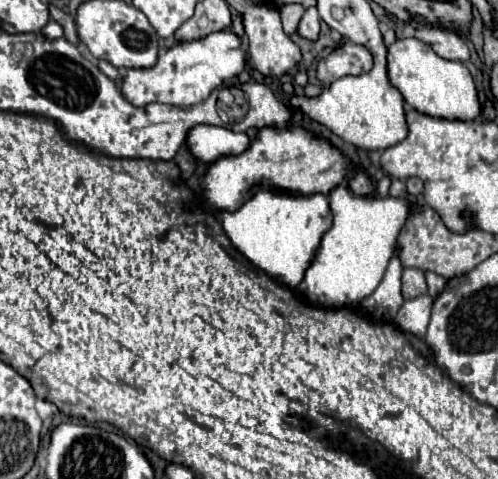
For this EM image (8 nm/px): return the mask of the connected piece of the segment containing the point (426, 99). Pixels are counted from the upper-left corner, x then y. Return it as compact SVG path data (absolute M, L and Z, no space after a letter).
M400 38L392 46L388 46L388 78L390 78L390 84L400 90L402 98L420 114L426 114L432 118L468 122L468 120L476 120L482 112L482 106L478 100L478 90L474 86L474 78L472 78L470 70L462 62L440 58L426 42L422 42L418 38Z

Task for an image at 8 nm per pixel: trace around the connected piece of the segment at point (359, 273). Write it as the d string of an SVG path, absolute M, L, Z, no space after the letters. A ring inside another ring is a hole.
M344 184L332 188L328 200L330 200L330 210L334 214L334 226L324 234L320 250L314 262L310 264L310 268L306 270L306 276L300 282L298 292L306 302L314 306L354 306L364 298L368 298L380 284L388 260L392 256L392 250L396 246L398 234L408 218L410 204L404 198L356 198L348 192Z

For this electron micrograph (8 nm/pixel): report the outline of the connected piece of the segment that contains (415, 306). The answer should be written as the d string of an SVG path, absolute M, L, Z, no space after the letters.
M422 294L418 298L406 300L400 308L400 312L394 318L394 324L406 332L412 332L418 338L424 338L428 322L430 322L430 310L432 310L434 298L428 294Z

